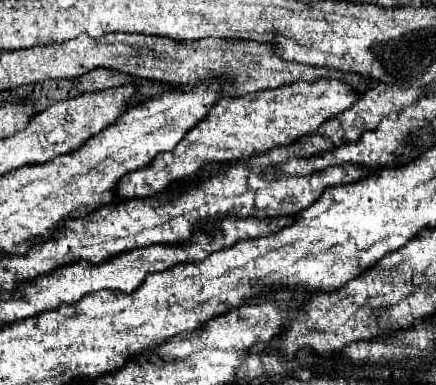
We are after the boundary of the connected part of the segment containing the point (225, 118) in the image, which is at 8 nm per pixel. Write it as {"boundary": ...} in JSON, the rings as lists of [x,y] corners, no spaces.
{"boundary":[[[319,79],[313,83],[295,81],[285,87],[249,93],[245,97],[221,97],[209,115],[199,121],[173,151],[159,153],[151,163],[125,175],[117,187],[115,197],[119,201],[133,197],[153,197],[165,191],[173,181],[193,177],[209,163],[225,163],[233,159],[245,159],[255,153],[273,149],[275,145],[289,145],[301,135],[317,129],[329,117],[349,109],[357,101],[357,91],[335,79]]]}

